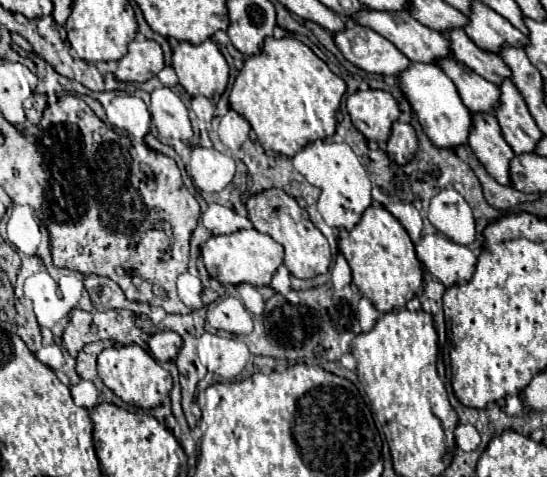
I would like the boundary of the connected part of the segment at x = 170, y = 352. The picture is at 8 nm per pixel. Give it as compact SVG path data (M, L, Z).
M158 331L158 333L150 335L150 339L148 339L150 353L160 363L172 361L176 357L180 345L182 345L182 339L174 331Z

